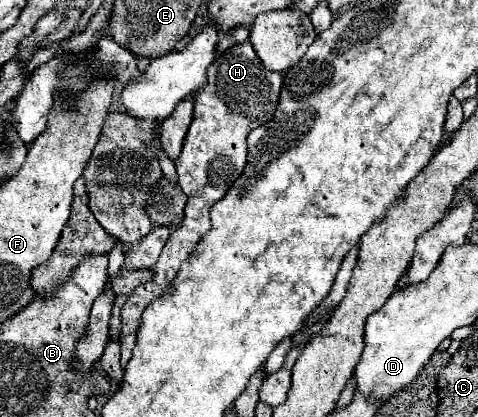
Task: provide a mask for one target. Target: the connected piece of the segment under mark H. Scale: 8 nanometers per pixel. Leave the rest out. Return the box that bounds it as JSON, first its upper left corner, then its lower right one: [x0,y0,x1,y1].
[120,43,282,367]

